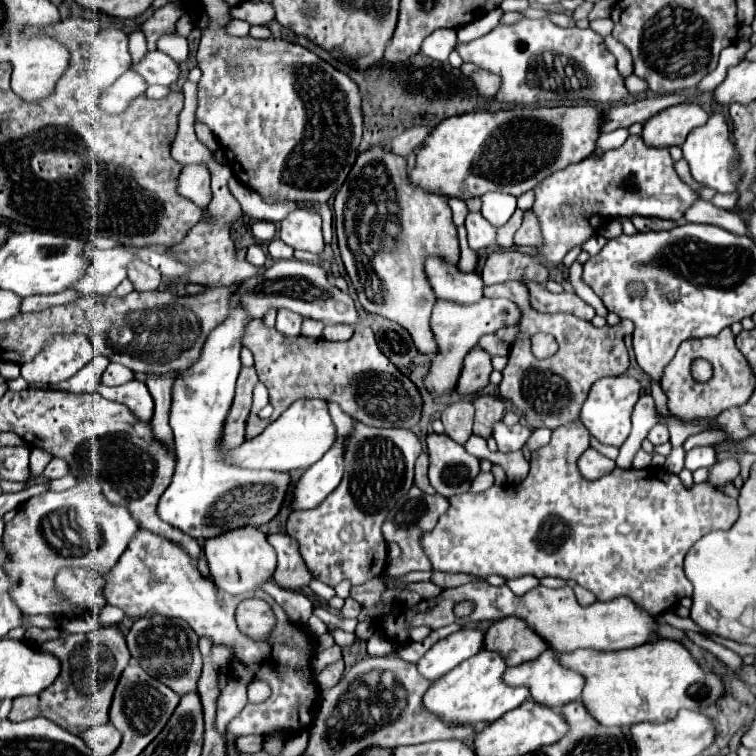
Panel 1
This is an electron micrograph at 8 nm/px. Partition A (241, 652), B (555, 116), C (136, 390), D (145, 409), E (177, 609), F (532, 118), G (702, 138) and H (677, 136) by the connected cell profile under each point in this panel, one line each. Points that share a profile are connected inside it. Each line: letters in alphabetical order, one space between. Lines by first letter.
A E
B F
C D
G
H

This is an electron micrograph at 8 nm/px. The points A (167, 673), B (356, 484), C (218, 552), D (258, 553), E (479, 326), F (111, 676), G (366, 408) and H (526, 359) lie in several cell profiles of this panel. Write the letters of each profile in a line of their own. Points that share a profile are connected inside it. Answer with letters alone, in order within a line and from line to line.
A
B
C D
E
F
G
H

